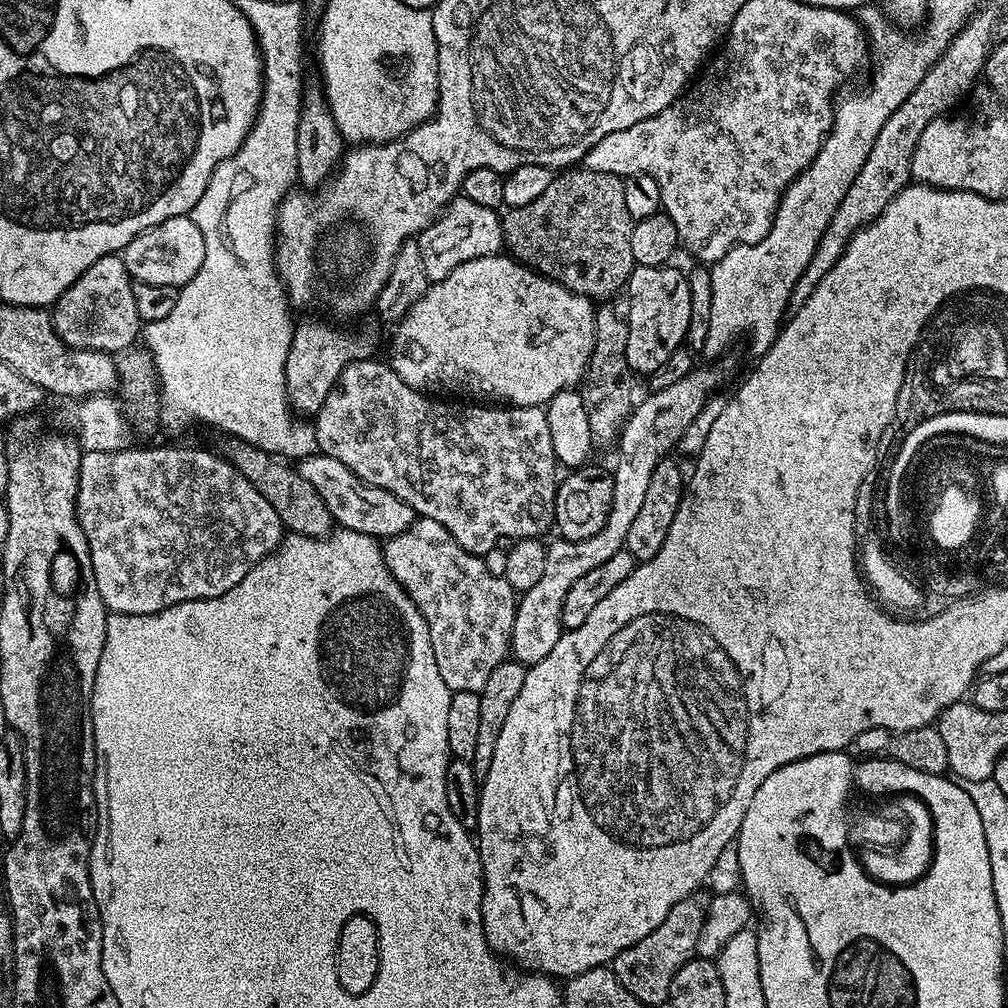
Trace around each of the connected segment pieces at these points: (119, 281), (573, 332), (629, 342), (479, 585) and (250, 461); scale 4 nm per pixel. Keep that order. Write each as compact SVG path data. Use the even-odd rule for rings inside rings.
M119 255L103 256L56 300L51 309L56 333L71 348L117 353L137 343L142 332L138 306L134 306L133 279Z
M508 254L483 256L474 258L470 262L462 262L446 278L429 283L428 289L418 298L418 302L411 310L398 321L392 332L392 341L388 344L387 363L390 365L395 379L406 388L413 388L415 392L425 394L447 394L452 398L475 398L480 402L499 402L504 406L544 406L554 394L558 394L567 388L576 388L583 381L584 372L588 369L588 360L592 356L594 344L594 322L596 321L596 308L593 301L587 296L579 296L570 290L566 290L558 282L549 280L547 276L541 276L539 272L512 259Z
M637 266L632 269L626 285L630 314L630 335L626 338L626 362L630 362L633 373L651 374L668 361L670 354L685 343L690 326L690 286L687 275L673 266Z
M417 518L405 532L397 536L387 537L386 543L382 548L384 554L384 564L390 570L390 574L404 588L404 593L410 597L416 609L422 614L422 618L428 623L430 630L430 642L434 650L434 662L438 664L438 674L442 674L442 682L446 682L446 686L450 691L454 692L480 692L482 686L486 686L486 678L490 678L490 670L494 670L494 666L498 666L509 655L510 645L512 642L512 627L514 626L514 618L516 617L516 606L518 603L518 593L504 581L503 575L491 572L484 565L485 561L479 556L475 556L473 552L464 552L462 546L458 546L458 542L454 542L454 538L446 530L446 526L438 526L438 522L433 520L425 520Z
M232 438L227 442L229 443L228 453L226 453L228 463L238 469L242 478L246 478L250 486L254 486L254 490L258 490L258 494L262 494L262 498L270 502L270 506L274 506L281 525L289 533L317 537L327 536L333 531L332 515L322 502L318 490L314 490L314 486L310 486L310 482L306 482L306 478L302 478L300 471L291 463L263 452L258 446L247 444L246 441Z

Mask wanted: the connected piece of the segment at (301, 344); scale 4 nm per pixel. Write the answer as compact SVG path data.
M297 323L292 329L290 350L286 354L286 394L293 413L304 418L315 417L342 370L356 360L369 359L375 348L370 337L359 336L356 332L339 332L328 324Z

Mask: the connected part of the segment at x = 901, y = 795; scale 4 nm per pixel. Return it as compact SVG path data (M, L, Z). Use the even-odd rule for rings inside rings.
M853 758L848 768L844 768L844 804L840 804L840 820L844 820L844 848L848 848L848 856L856 860L856 868L864 872L864 880L872 880L876 888L884 888L884 892L904 892L904 888L916 888L916 884L924 884L924 880L932 876L936 856L940 856L940 828L936 828L936 808L932 808L920 792L908 792L908 788L900 788L900 792L872 792L872 788L864 788L864 784L860 784L860 760Z

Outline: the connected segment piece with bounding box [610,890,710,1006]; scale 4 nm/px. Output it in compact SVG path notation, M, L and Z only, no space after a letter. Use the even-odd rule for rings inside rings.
M697 890L691 896L682 898L682 902L678 902L678 906L674 906L674 910L662 918L662 926L658 926L658 930L650 930L642 942L634 942L634 946L622 950L622 954L613 958L610 967L618 982L622 982L622 986L626 986L626 990L630 990L630 994L634 994L634 998L645 1006L667 1005L674 974L678 974L678 970L696 956L698 934L702 934L702 922L708 913L710 901L702 893Z

